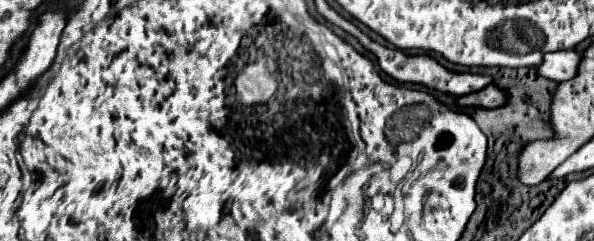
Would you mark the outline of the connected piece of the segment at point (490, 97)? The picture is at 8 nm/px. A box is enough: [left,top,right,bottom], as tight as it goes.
[457,83,509,109]

